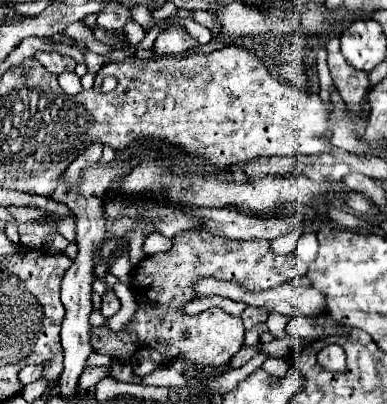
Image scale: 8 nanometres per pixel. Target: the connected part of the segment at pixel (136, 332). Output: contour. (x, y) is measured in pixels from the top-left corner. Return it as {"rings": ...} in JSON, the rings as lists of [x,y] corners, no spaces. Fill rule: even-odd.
{"rings":[[[210,232],[178,234],[172,250],[146,256],[142,264],[136,266],[132,276],[132,292],[138,310],[134,312],[132,320],[120,332],[112,332],[108,326],[92,328],[92,348],[98,354],[106,354],[126,364],[152,360],[156,366],[162,366],[182,358],[194,364],[224,368],[244,344],[242,318],[213,309],[198,316],[186,316],[182,306],[196,298],[194,284],[200,278],[218,278],[232,280],[248,292],[262,292],[266,288],[280,286],[282,282],[300,278],[306,272],[308,266],[296,254],[276,256],[270,250],[268,240],[238,242],[212,236]]]}

